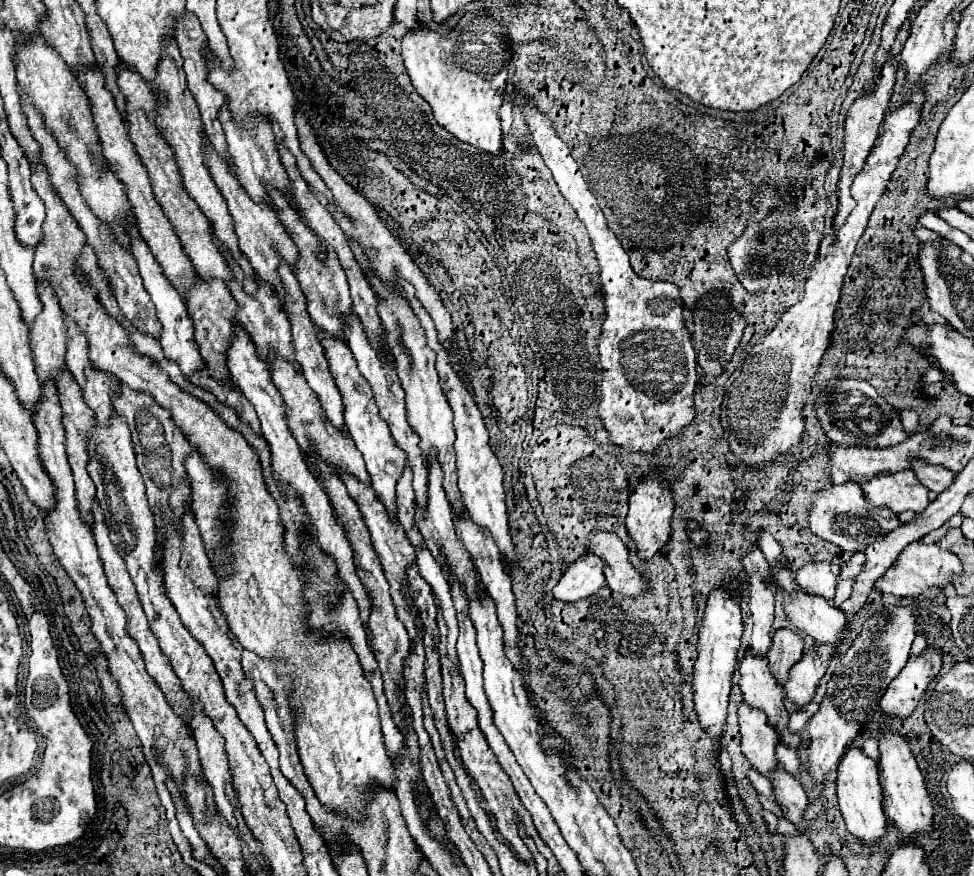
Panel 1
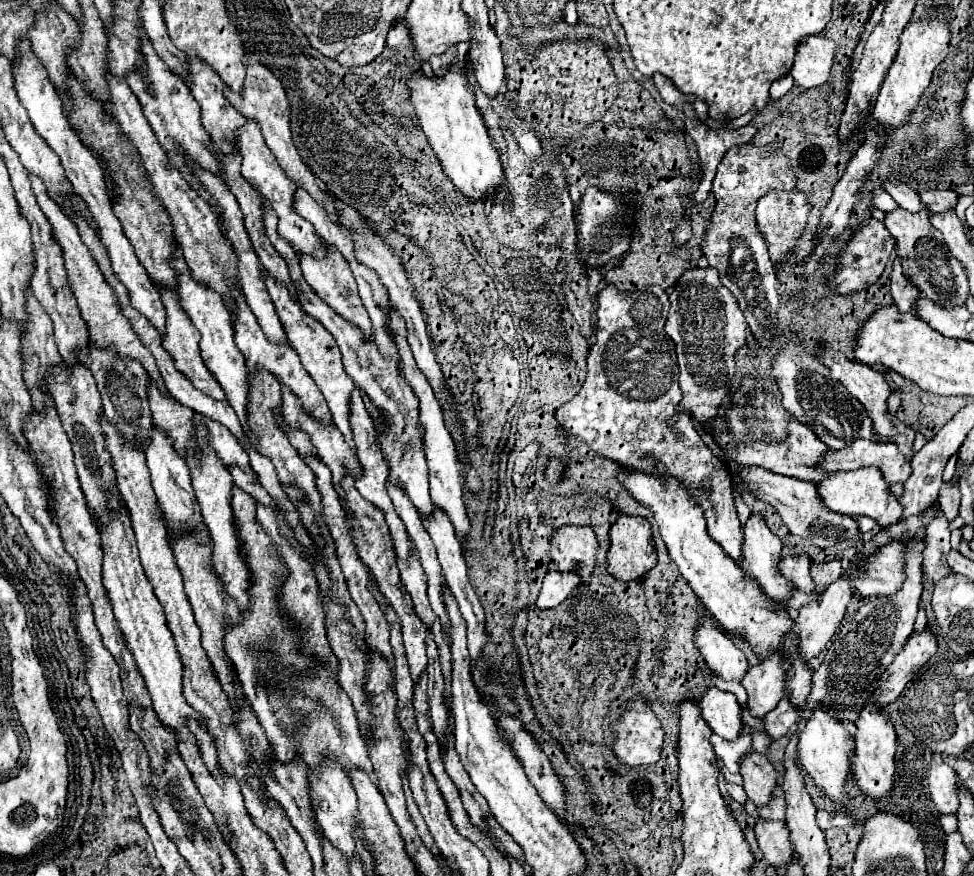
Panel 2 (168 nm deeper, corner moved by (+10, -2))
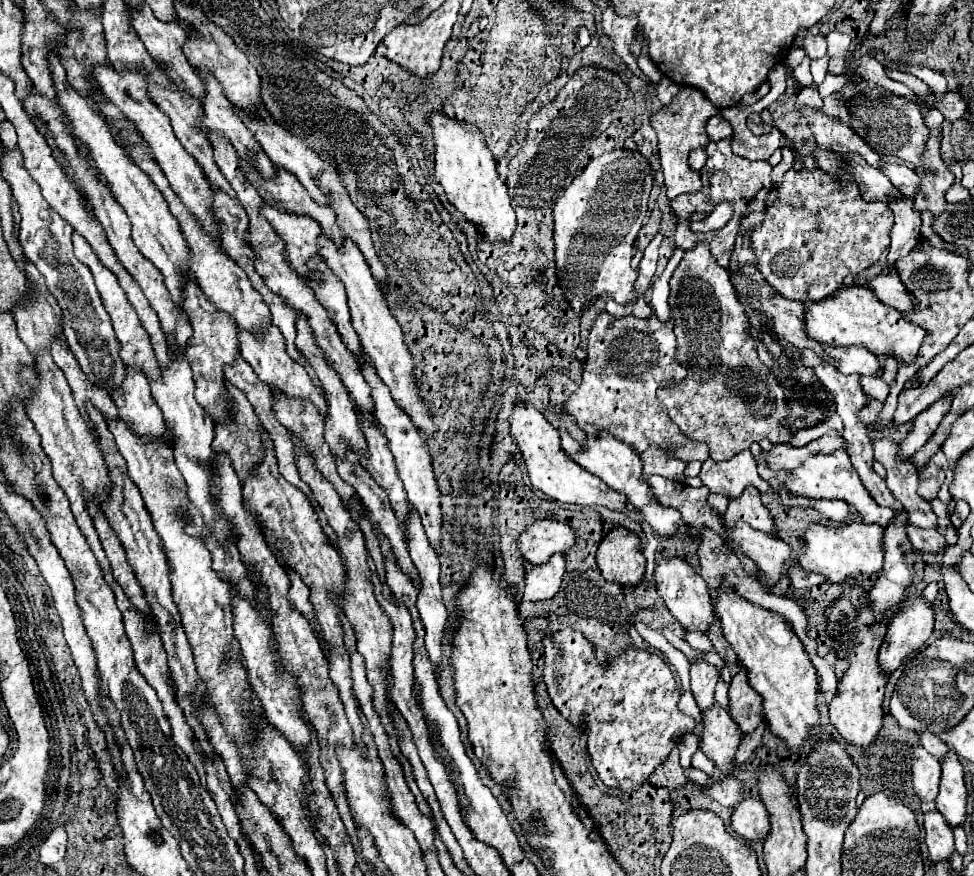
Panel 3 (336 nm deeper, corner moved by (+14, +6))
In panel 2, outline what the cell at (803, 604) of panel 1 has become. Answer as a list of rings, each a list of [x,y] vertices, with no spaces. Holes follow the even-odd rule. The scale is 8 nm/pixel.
[[[752,514],[750,520],[746,522],[746,526],[742,526],[744,530],[744,568],[748,570],[748,574],[752,576],[752,580],[758,582],[760,590],[774,602],[774,604],[784,604],[786,600],[792,598],[792,590],[794,586],[788,584],[788,580],[784,580],[784,576],[780,576],[780,570],[776,568],[776,564],[780,562],[780,550],[782,550],[782,542],[778,536],[774,536],[770,532],[770,528],[766,526],[764,518],[760,514]]]

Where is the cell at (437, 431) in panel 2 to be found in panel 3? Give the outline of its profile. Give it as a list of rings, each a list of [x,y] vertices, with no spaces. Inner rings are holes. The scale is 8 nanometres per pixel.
[[[320,234],[318,248],[320,248],[320,256],[324,258],[324,262],[334,270],[334,274],[346,286],[348,306],[350,314],[352,314],[352,326],[358,332],[362,350],[370,356],[372,364],[376,366],[378,376],[390,388],[392,398],[408,412],[408,416],[412,418],[416,428],[420,428],[424,436],[432,434],[436,430],[436,426],[432,422],[432,414],[428,410],[428,404],[420,400],[420,394],[418,394],[420,390],[418,390],[416,378],[414,378],[414,360],[412,360],[412,356],[404,344],[404,334],[402,334],[398,322],[390,316],[390,310],[384,302],[384,294],[378,288],[378,282],[374,280],[362,252],[358,250],[358,246],[348,236],[344,236],[342,246],[336,246],[334,242],[326,240],[324,234]]]

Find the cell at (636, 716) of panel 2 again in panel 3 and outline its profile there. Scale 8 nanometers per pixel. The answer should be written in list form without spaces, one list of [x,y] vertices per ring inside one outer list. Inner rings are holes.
[[[562,628],[550,638],[544,638],[544,658],[546,662],[542,678],[546,682],[552,704],[556,706],[556,710],[560,710],[560,714],[564,714],[568,722],[586,732],[592,766],[608,788],[618,788],[628,794],[636,792],[656,770],[656,766],[660,766],[672,752],[672,736],[692,732],[696,728],[696,722],[678,708],[680,688],[672,676],[668,662],[656,652],[626,648],[616,658],[608,658],[606,664],[598,664],[594,646],[582,636],[582,632]]]

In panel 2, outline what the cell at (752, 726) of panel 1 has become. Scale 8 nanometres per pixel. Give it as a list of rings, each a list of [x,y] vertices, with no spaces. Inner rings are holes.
[[[716,686],[708,688],[708,692],[698,700],[702,708],[704,720],[716,734],[722,734],[726,740],[734,740],[742,734],[742,706],[738,704],[732,692],[722,692]]]

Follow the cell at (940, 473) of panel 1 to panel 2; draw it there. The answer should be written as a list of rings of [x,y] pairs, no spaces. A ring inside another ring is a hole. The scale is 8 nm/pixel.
[[[854,440],[850,446],[842,448],[842,450],[830,450],[822,462],[824,470],[856,470],[860,466],[876,466],[882,470],[886,482],[894,484],[900,482],[904,484],[908,480],[908,476],[912,474],[912,462],[910,458],[906,458],[904,454],[900,454],[900,450],[896,448],[896,444],[892,442],[872,442],[872,440]]]

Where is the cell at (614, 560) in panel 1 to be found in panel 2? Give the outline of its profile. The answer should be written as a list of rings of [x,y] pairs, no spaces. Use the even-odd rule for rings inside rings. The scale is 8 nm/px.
[[[564,526],[552,536],[550,556],[560,572],[568,572],[576,564],[582,580],[588,580],[596,564],[596,552],[598,540],[590,526]]]

